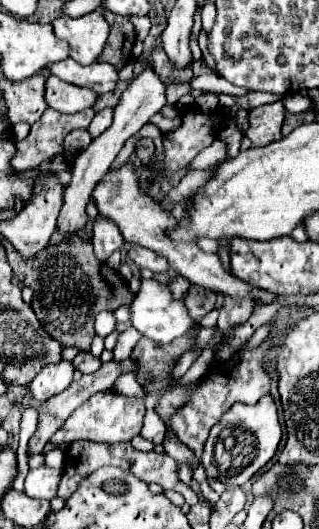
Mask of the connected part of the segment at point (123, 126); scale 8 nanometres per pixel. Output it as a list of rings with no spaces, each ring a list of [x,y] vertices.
[[[145,69],[141,75],[137,75],[133,81],[129,81],[127,89],[121,93],[121,99],[119,99],[117,107],[115,107],[113,125],[105,133],[101,133],[97,139],[93,139],[89,143],[89,147],[83,149],[73,161],[73,179],[65,187],[63,209],[61,209],[61,215],[59,215],[59,221],[57,221],[57,231],[65,239],[77,235],[79,231],[83,231],[87,227],[87,211],[85,211],[85,207],[89,203],[91,191],[103,179],[103,175],[109,171],[109,167],[115,161],[117,153],[123,149],[123,143],[129,137],[133,137],[163,107],[165,107],[165,85],[153,73],[153,69]]]

